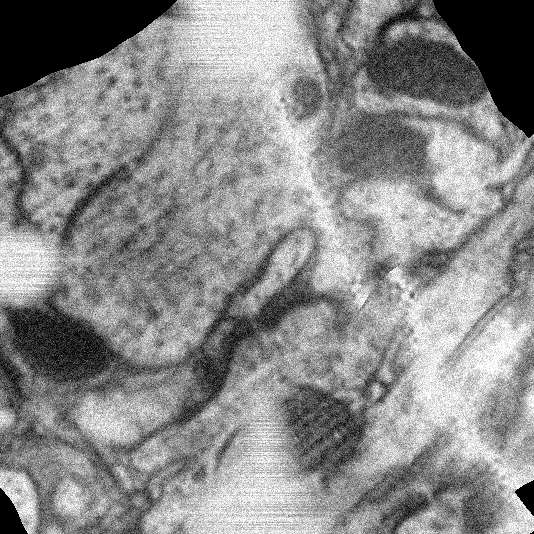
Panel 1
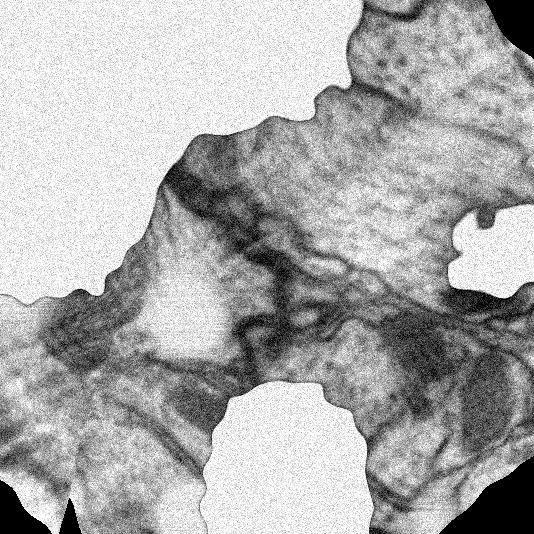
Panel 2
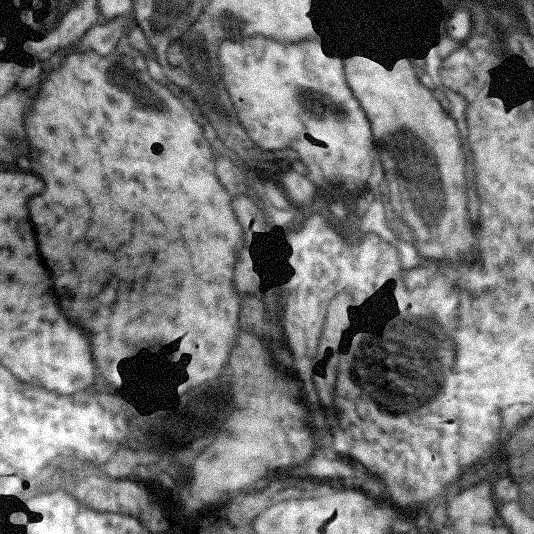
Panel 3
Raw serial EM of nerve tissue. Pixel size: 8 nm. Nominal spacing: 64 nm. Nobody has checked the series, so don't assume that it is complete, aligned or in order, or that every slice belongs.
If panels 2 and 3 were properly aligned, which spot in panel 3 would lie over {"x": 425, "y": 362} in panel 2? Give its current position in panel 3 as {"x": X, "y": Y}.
{"x": 210, "y": 64}

